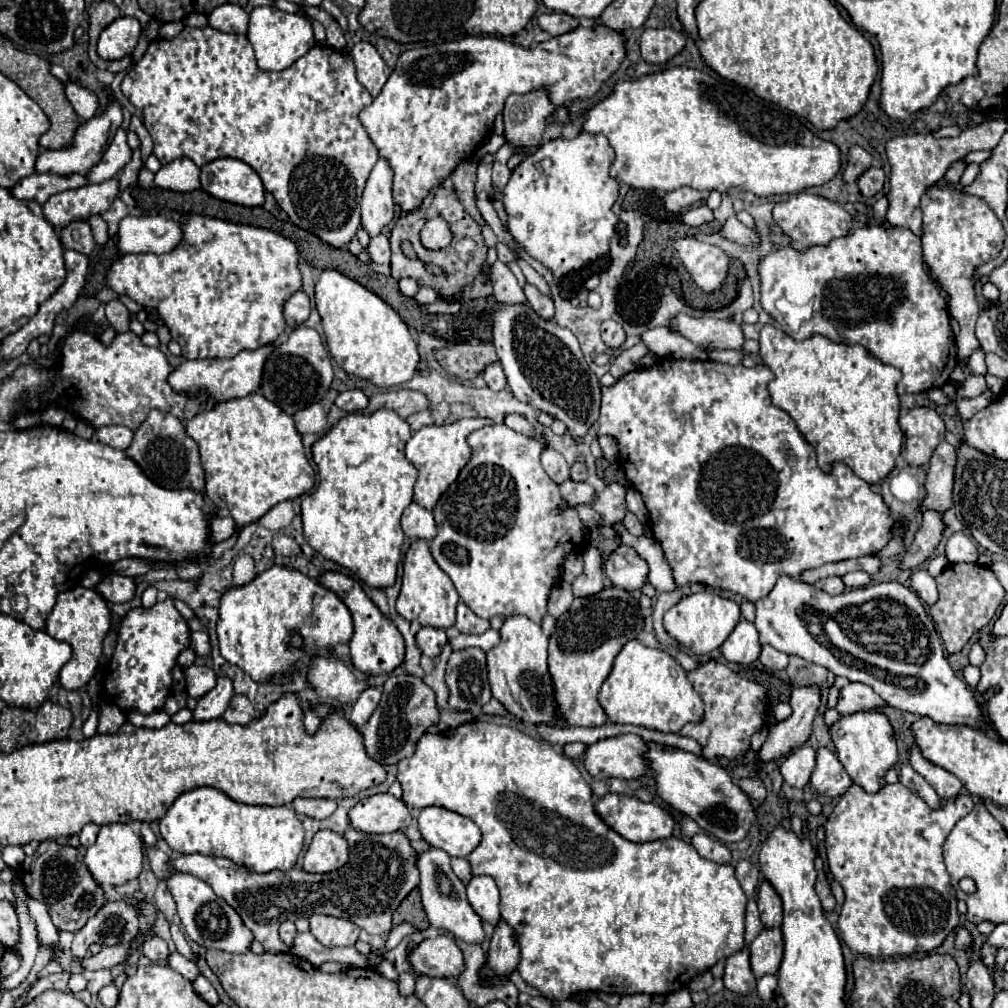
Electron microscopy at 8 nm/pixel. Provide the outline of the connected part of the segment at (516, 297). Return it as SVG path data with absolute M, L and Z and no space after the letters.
M496 261L492 265L490 277L492 277L492 287L494 287L492 295L496 301L504 301L504 303L524 303L526 301L522 287L518 285L516 277L512 275L506 263Z

